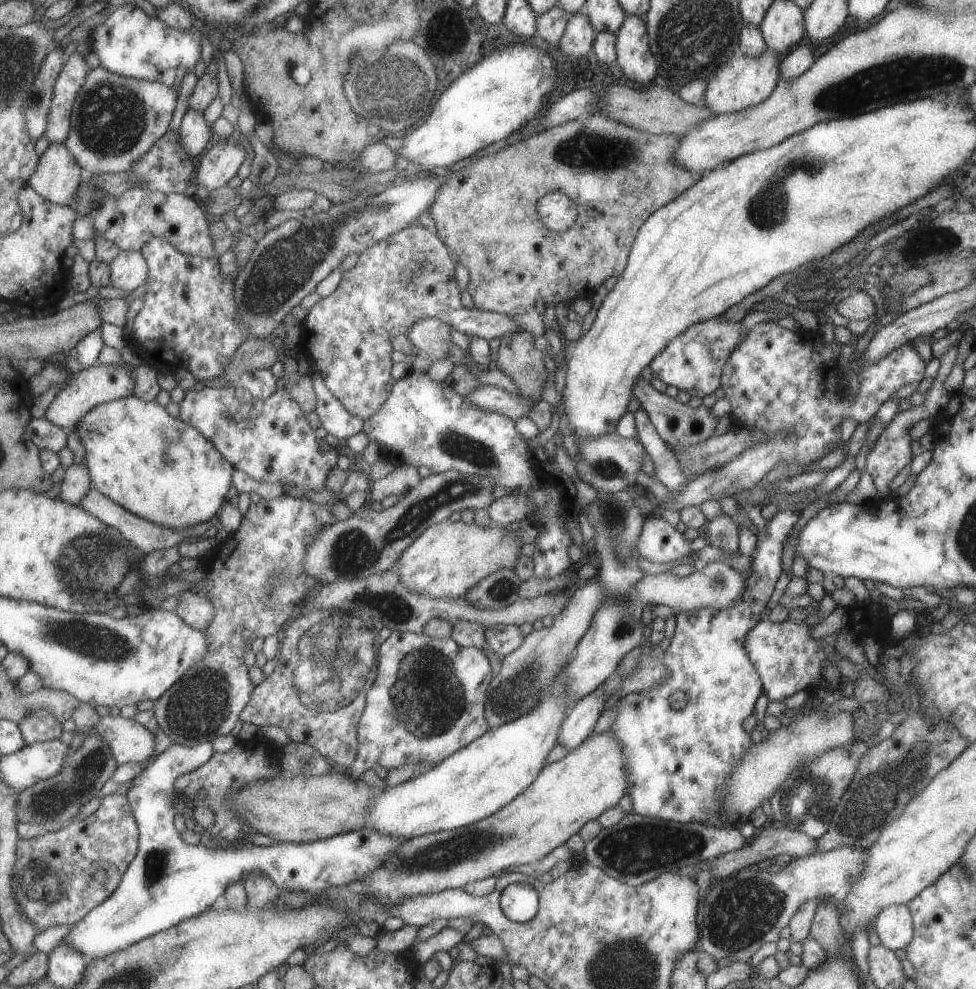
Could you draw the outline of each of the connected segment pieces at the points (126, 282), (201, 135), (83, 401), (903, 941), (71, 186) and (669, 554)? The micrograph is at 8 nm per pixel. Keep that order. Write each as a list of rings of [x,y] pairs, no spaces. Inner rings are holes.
[[[121,250],[109,266],[109,286],[125,294],[142,286],[147,279],[147,264],[139,251]]]
[[[187,108],[177,129],[179,142],[189,158],[199,156],[205,150],[205,145],[211,135],[211,128],[207,126],[203,112]]]
[[[120,361],[117,364],[98,364],[75,372],[75,374],[72,373],[67,385],[58,392],[51,404],[47,406],[44,418],[63,430],[71,429],[93,406],[131,396],[135,382],[129,376],[129,370],[127,370],[129,367],[124,361]]]
[[[906,905],[885,906],[873,920],[880,944],[888,950],[905,949],[913,938],[911,914]]]
[[[63,142],[49,144],[40,155],[36,173],[29,178],[27,186],[41,198],[45,198],[45,201],[70,207],[75,204],[75,190],[80,186],[84,175],[84,171],[74,162]]]
[[[651,515],[644,518],[636,549],[642,558],[652,563],[679,561],[679,564],[697,564],[699,567],[703,565],[701,562],[688,559],[690,554],[695,553],[690,544],[691,541],[679,534],[674,526],[661,517]]]

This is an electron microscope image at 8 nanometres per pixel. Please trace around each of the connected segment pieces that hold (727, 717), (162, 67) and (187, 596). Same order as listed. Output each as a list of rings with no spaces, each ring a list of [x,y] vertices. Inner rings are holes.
[[[791,506],[778,512],[765,522],[765,536],[758,536],[755,550],[748,557],[751,574],[745,578],[745,592],[727,608],[697,608],[693,612],[676,614],[676,626],[671,643],[663,652],[662,664],[667,669],[666,677],[648,692],[631,692],[621,695],[615,706],[615,717],[609,727],[617,744],[621,744],[621,754],[625,762],[625,794],[631,800],[632,812],[640,816],[677,823],[700,823],[705,826],[726,828],[717,818],[721,788],[727,782],[737,760],[749,748],[751,734],[742,727],[743,720],[753,715],[754,704],[762,691],[759,673],[748,660],[743,648],[747,632],[762,620],[767,602],[773,594],[781,570],[782,546],[791,534],[800,517],[799,510]],[[681,690],[687,698],[683,710],[673,710],[669,706],[669,696]]]
[[[123,4],[112,8],[103,23],[97,24],[88,36],[91,52],[99,60],[99,67],[125,77],[159,82],[178,90],[183,76],[193,71],[201,54],[201,34],[198,26],[179,30],[167,26],[159,18],[149,16],[139,6]]]
[[[189,590],[179,592],[177,595],[176,616],[189,628],[203,632],[215,616],[215,608],[211,606],[213,602]]]

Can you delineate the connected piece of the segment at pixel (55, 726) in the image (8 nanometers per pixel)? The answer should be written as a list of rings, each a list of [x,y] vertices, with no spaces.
[[[33,710],[32,713],[27,713],[27,718],[16,724],[24,736],[25,745],[59,739],[62,733],[62,724],[47,710]]]

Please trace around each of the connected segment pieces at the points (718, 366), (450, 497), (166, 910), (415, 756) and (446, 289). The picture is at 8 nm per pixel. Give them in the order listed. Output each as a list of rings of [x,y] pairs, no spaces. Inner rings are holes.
[[[723,316],[695,322],[671,342],[653,360],[649,367],[652,378],[667,386],[674,386],[678,391],[687,392],[694,400],[713,393],[720,386],[723,366],[729,354],[742,342],[745,328],[740,322],[727,322]]]
[[[453,470],[431,473],[402,496],[391,508],[374,512],[366,504],[341,521],[321,528],[303,556],[303,570],[317,580],[318,586],[340,579],[353,580],[390,571],[403,550],[429,526],[447,521],[453,512],[487,508],[493,501],[493,489],[485,476],[465,476]]]
[[[211,741],[198,743],[193,747],[183,747],[172,743],[161,754],[155,756],[151,762],[145,762],[141,772],[133,778],[133,786],[127,790],[126,798],[129,809],[133,812],[133,819],[137,824],[138,848],[135,858],[129,862],[121,880],[113,893],[98,906],[89,910],[81,920],[73,924],[62,941],[71,946],[79,956],[85,959],[105,958],[117,950],[123,950],[147,936],[168,930],[177,926],[187,918],[193,918],[205,910],[215,907],[229,888],[229,884],[242,882],[247,874],[261,872],[269,878],[278,890],[287,892],[321,893],[330,887],[347,885],[363,878],[367,872],[377,868],[389,854],[393,854],[405,840],[393,838],[385,834],[377,834],[375,830],[359,827],[341,835],[313,840],[313,842],[291,843],[276,841],[269,846],[238,843],[225,848],[187,845],[173,826],[173,812],[175,806],[174,781],[177,776],[196,770],[213,756]]]
[[[391,631],[390,636],[378,646],[376,678],[366,693],[364,710],[359,718],[357,758],[347,771],[349,778],[359,780],[360,775],[375,764],[387,770],[409,764],[433,767],[477,740],[489,730],[484,706],[491,678],[491,666],[483,650],[458,646],[452,639]]]
[[[411,224],[386,239],[373,242],[372,246],[359,254],[355,266],[342,272],[337,288],[309,308],[307,318],[301,323],[299,344],[313,372],[323,380],[329,393],[349,414],[365,421],[379,411],[379,406],[385,402],[394,384],[390,374],[390,355],[393,351],[390,337],[405,335],[411,324],[419,318],[437,318],[451,329],[468,337],[479,337],[485,342],[521,331],[517,324],[511,322],[513,318],[507,318],[505,314],[483,312],[475,307],[467,310],[461,306],[454,277],[456,265],[436,234],[431,234],[418,224]]]

